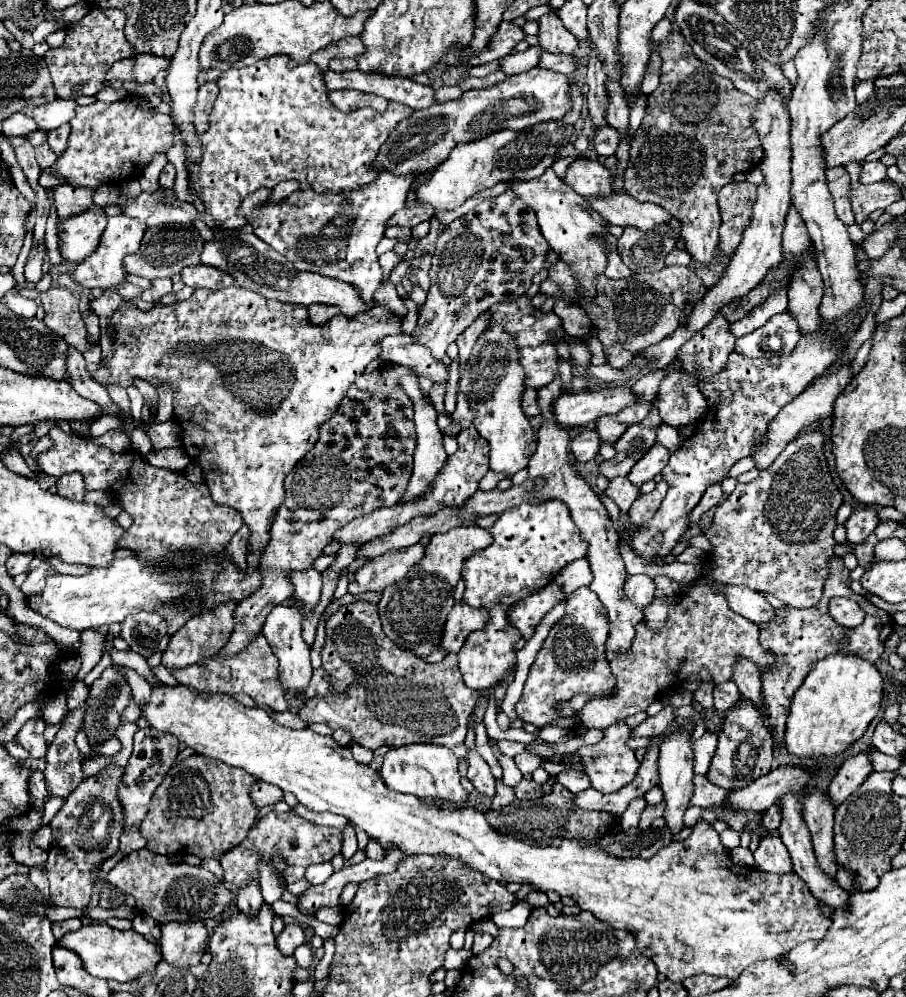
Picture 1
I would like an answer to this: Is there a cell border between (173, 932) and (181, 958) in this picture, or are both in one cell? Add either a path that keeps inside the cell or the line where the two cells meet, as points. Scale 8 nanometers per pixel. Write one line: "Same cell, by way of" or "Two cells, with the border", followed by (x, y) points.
Same cell, by way of (171, 945)

